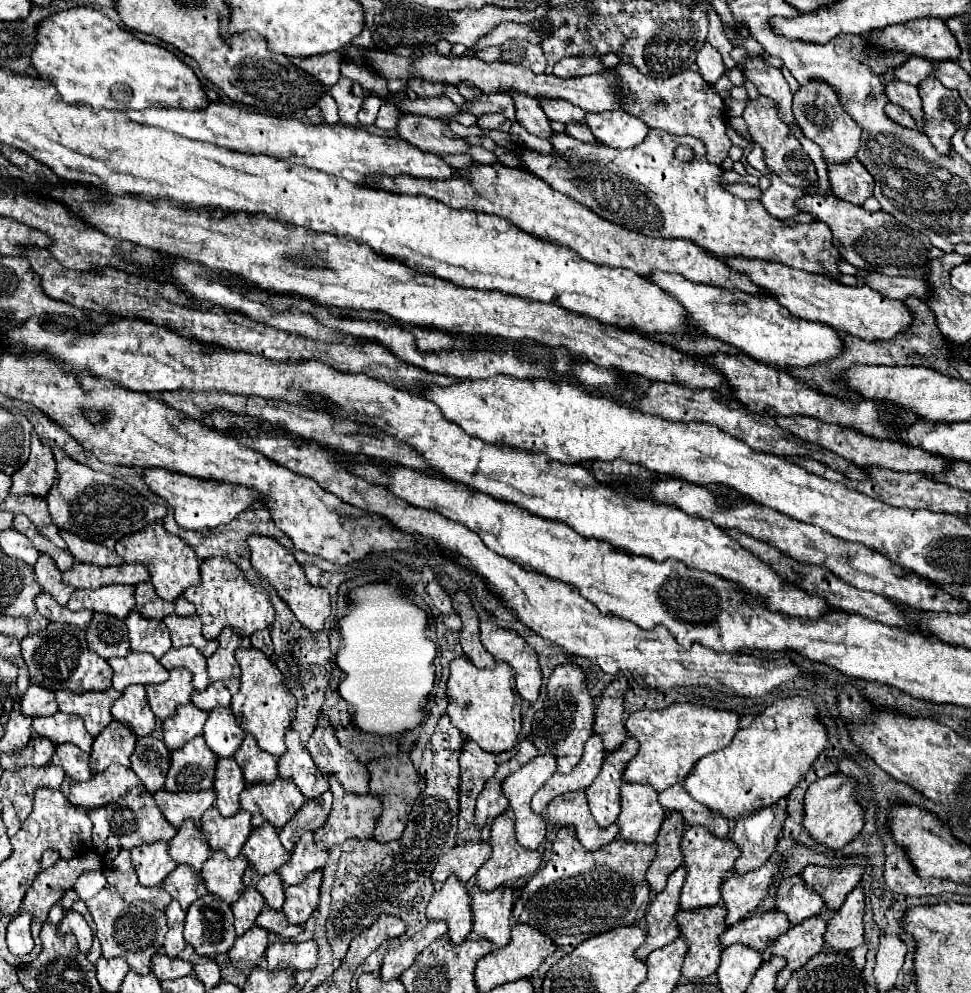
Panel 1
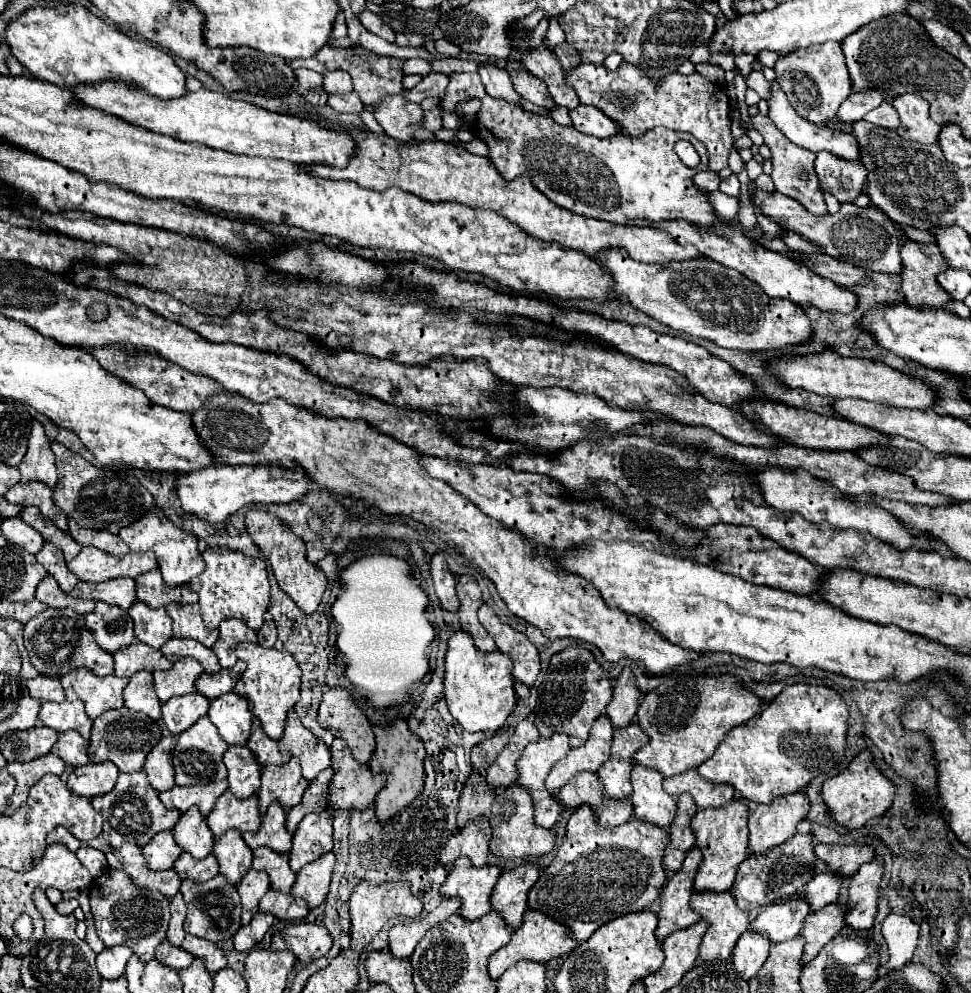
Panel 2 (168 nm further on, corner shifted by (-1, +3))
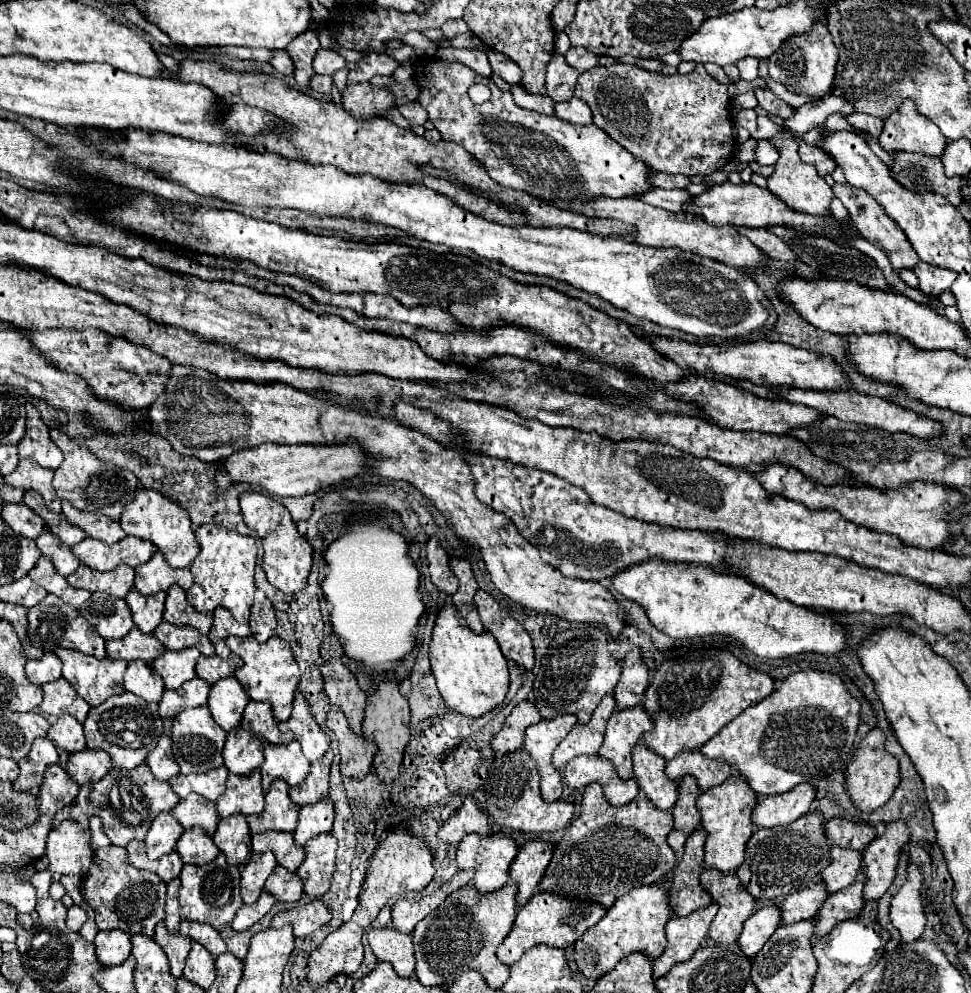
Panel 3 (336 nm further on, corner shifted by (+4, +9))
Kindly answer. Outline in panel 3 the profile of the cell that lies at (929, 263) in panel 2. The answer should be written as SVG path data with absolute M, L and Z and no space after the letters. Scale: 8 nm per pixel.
M835 183L835 185L833 185L833 191L835 191L835 197L841 199L841 203L847 207L847 211L849 211L849 215L851 215L857 231L861 233L861 237L865 237L869 243L873 243L875 247L879 247L879 249L889 257L889 261L893 263L893 267L895 267L897 273L899 273L903 267L913 269L913 265L919 261L917 253L913 251L913 247L911 247L911 243L907 241L907 237L905 237L905 233L901 231L901 227L899 227L893 219L889 219L889 215L885 213L885 209L883 209L867 191L859 189L859 187L851 187L849 183L845 183L845 185Z

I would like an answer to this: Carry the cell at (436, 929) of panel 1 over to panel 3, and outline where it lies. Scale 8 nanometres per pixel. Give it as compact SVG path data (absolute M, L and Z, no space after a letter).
M439 889L433 895L427 895L421 899L397 899L393 905L393 927L403 933L413 931L413 927L433 909L437 909L445 897L447 897L447 891Z

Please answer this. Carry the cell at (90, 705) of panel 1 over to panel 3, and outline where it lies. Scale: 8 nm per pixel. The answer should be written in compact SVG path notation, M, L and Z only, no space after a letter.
M57 649L55 653L63 661L63 677L79 691L81 697L87 699L91 707L97 707L109 697L125 691L123 673L127 669L127 661L113 661L109 657L95 659L93 655L85 655L75 649Z

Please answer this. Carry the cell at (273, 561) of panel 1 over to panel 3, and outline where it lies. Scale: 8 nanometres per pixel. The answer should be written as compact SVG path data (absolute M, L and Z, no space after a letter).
M245 491L239 499L241 513L245 523L257 531L263 543L263 571L267 575L267 581L275 585L283 593L297 593L307 587L307 575L313 563L313 549L307 543L305 537L301 537L295 529L295 523L291 519L291 513L285 505L275 501L273 497L267 497L263 493Z

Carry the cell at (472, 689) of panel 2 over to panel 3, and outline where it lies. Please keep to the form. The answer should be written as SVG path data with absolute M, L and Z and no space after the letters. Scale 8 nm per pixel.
M445 603L445 607L437 613L433 637L429 643L431 673L437 679L441 697L453 711L469 717L481 717L505 699L509 689L507 659L503 657L493 635L487 631L477 635L461 621L465 619L461 619L461 613L457 607L453 607L453 603Z

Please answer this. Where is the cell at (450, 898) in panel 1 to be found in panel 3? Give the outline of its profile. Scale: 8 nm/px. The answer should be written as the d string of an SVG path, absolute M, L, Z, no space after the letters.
M497 831L485 837L465 835L457 847L457 867L459 869L475 869L475 889L479 893L489 893L501 889L509 881L509 865L515 859L519 847L511 833Z

